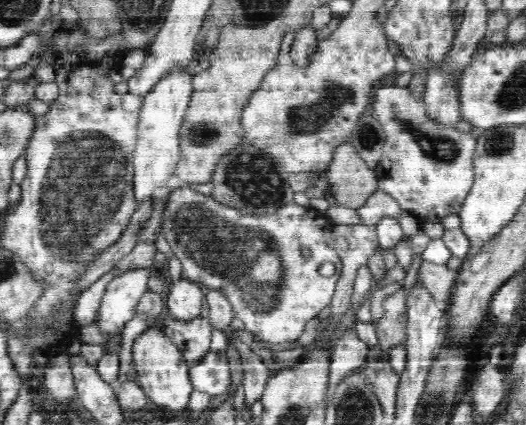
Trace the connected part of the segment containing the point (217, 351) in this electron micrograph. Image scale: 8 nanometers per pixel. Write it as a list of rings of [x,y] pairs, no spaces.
[[[213,330],[207,353],[191,363],[190,380],[197,391],[215,395],[220,401],[228,398],[231,389],[231,367],[227,359],[227,336]]]

